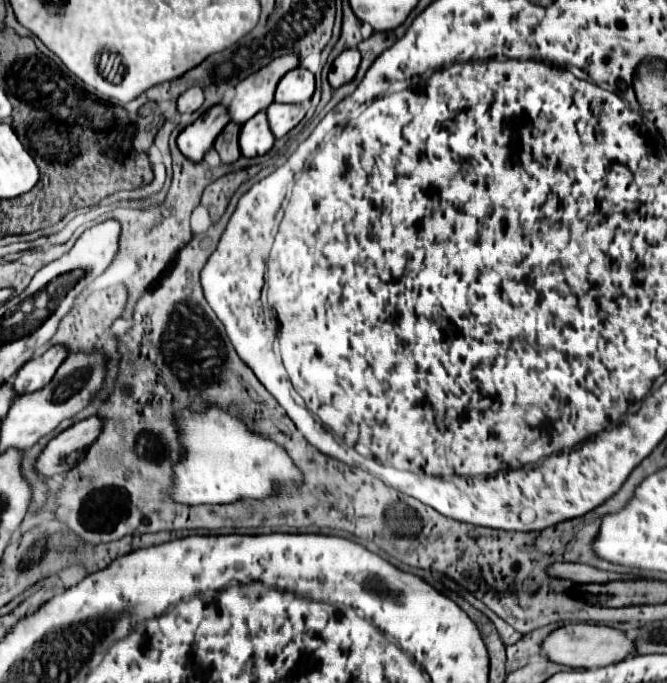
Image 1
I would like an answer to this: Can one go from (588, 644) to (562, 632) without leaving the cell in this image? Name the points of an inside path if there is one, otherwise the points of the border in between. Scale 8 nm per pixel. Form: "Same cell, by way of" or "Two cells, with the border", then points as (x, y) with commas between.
Same cell, by way of (572, 644)

